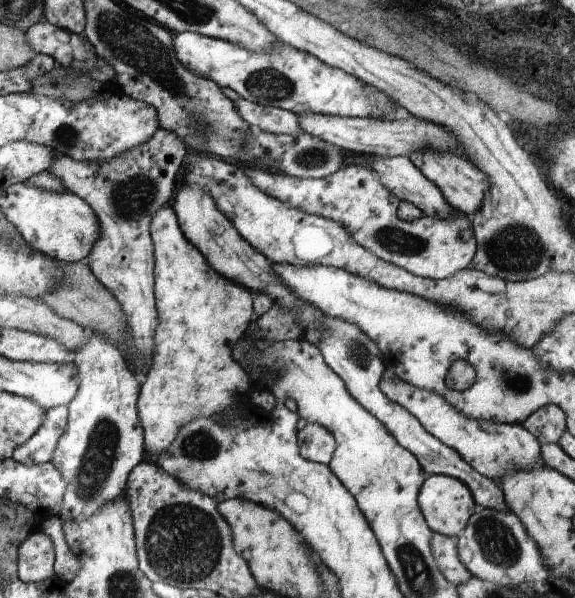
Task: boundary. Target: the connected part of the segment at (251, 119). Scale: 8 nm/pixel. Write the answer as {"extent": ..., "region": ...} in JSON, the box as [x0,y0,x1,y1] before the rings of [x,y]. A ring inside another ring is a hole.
{"extent":[233,98,302,134],"region":[[[245,98],[233,101],[236,112],[245,120],[250,128],[272,132],[272,134],[302,134],[298,116],[293,112],[278,107],[264,106]]]}

